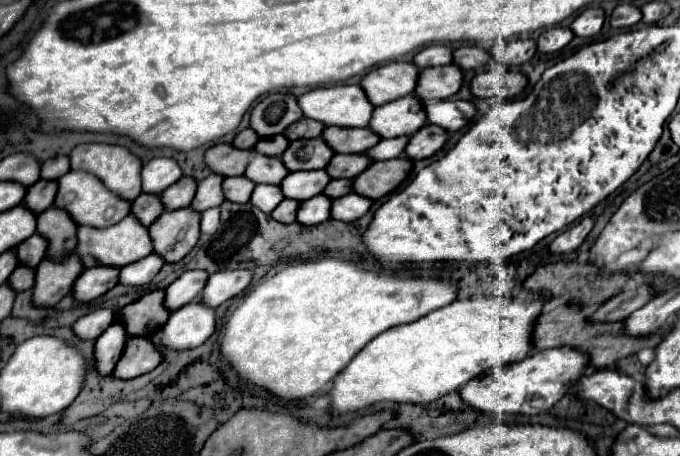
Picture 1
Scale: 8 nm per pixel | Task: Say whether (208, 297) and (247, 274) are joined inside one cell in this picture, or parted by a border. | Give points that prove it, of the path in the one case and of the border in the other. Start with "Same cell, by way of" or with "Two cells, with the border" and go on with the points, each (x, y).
Same cell, by way of (236, 287)

